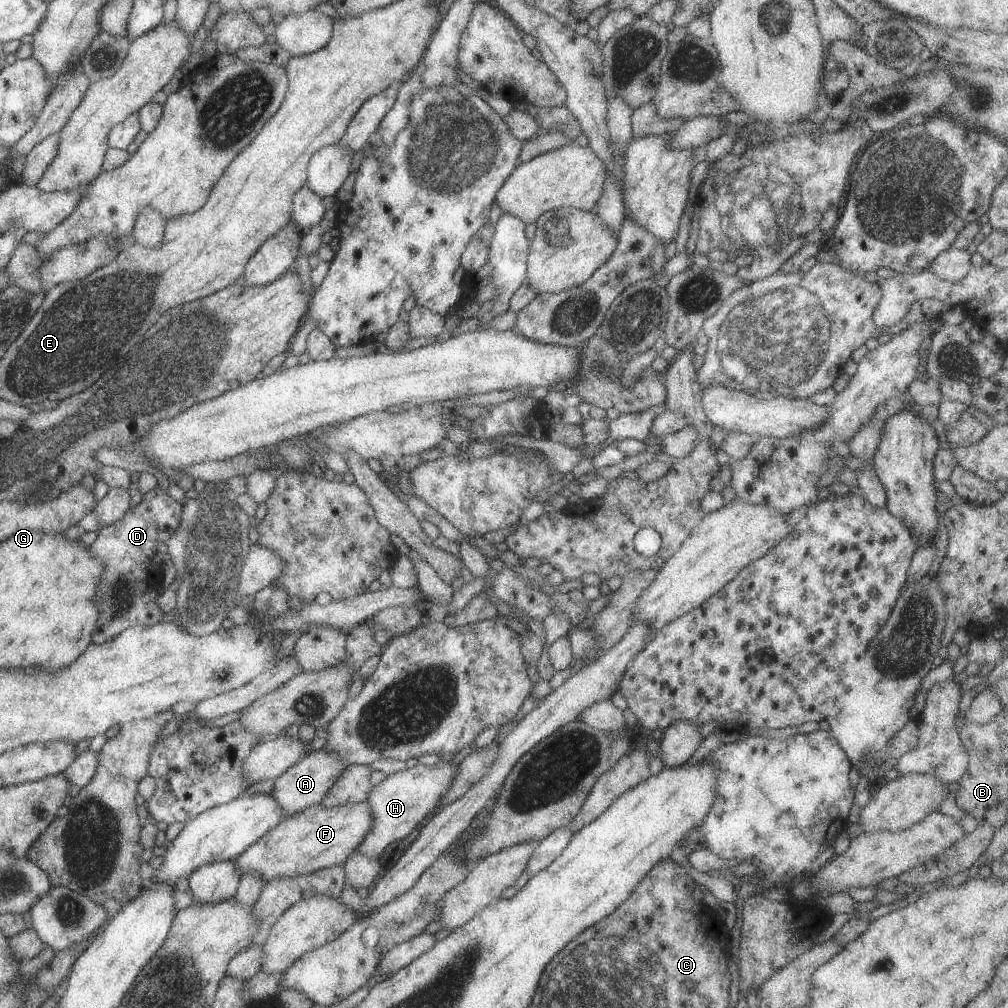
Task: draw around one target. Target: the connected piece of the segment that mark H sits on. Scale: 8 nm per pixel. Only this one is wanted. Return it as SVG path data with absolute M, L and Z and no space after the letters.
M445 758L436 765L418 764L388 775L382 783L373 786L366 800L373 812L372 828L357 847L357 852L378 858L388 844L406 838L414 828L419 828L440 808L441 798L450 790L458 769L459 764L450 764L450 758Z

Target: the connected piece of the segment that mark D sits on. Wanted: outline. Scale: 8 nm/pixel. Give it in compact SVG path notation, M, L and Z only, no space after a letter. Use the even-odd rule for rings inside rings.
M156 485L118 522L98 530L99 535L89 549L92 556L105 562L105 569L96 591L99 617L92 643L101 645L133 626L151 627L162 620L164 613L156 605L162 564L169 558L167 542L181 525L182 513L183 505Z

